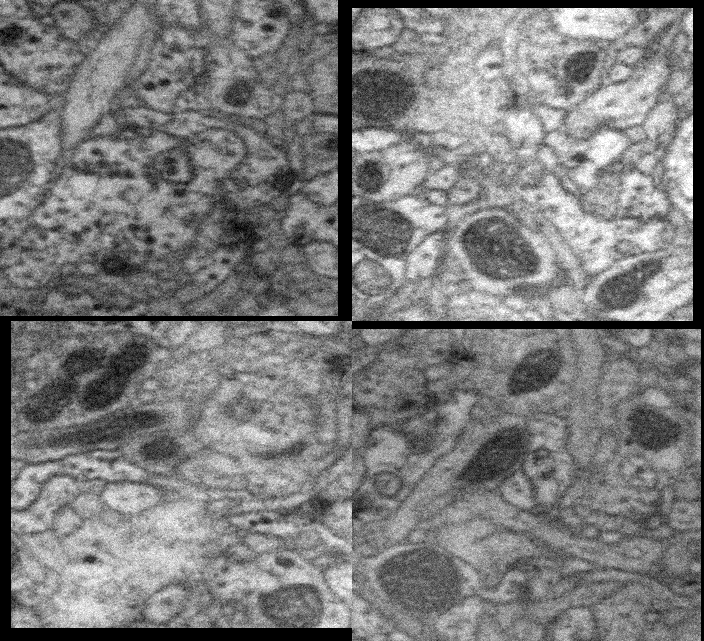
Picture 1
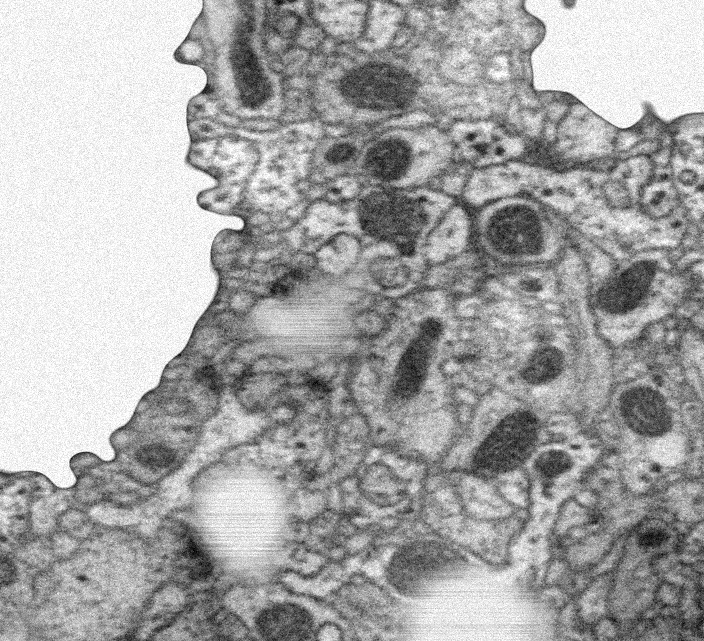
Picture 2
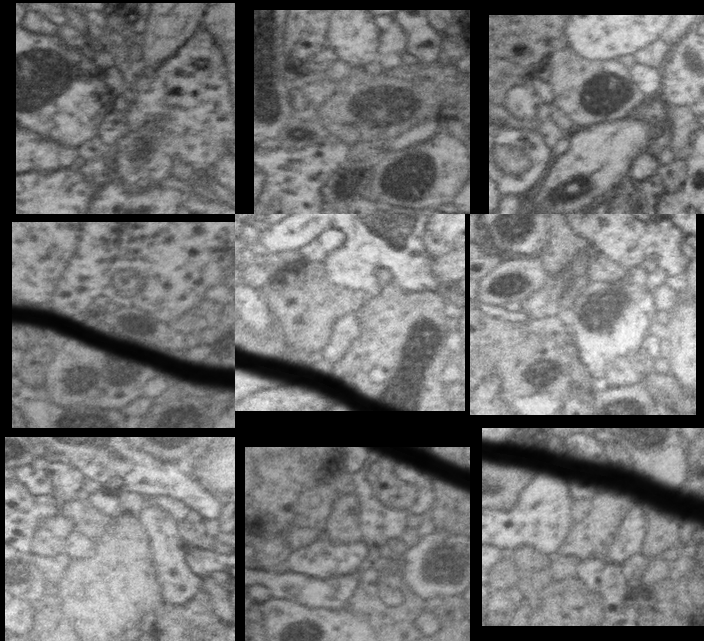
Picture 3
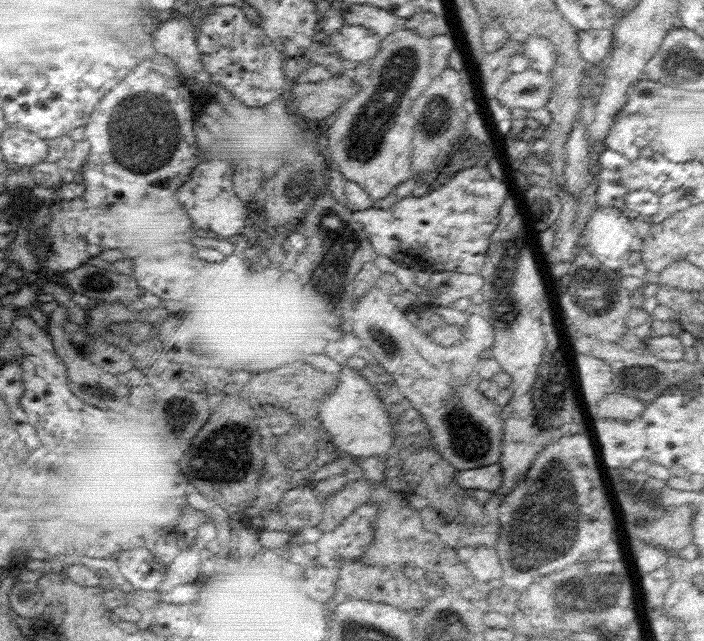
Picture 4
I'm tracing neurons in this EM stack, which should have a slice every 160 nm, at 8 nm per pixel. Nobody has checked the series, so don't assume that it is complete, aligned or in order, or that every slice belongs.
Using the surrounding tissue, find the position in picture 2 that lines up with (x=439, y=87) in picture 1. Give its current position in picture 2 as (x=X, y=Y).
(x=451, y=79)

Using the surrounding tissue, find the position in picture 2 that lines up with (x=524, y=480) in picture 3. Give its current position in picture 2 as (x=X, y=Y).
(x=504, y=529)

